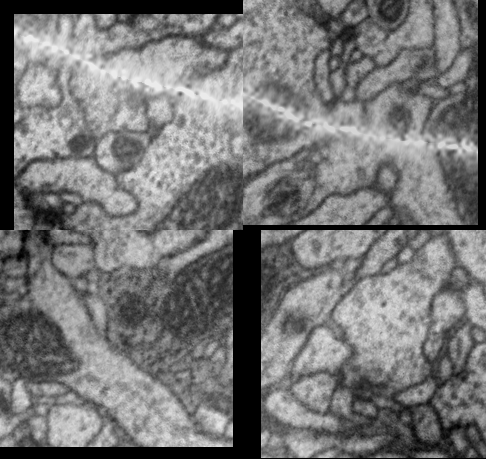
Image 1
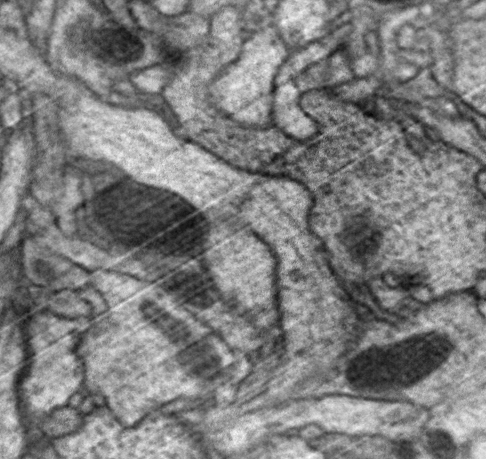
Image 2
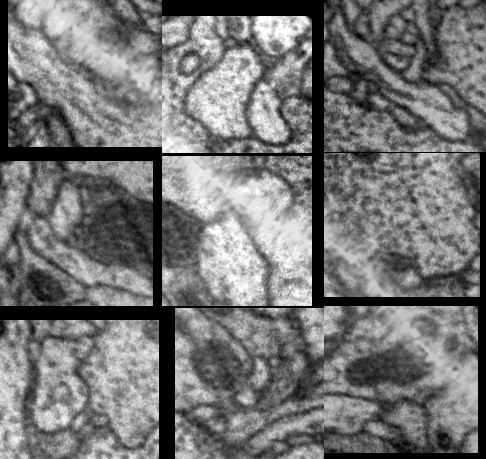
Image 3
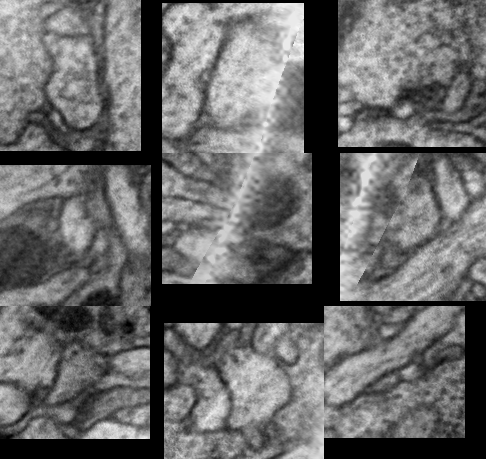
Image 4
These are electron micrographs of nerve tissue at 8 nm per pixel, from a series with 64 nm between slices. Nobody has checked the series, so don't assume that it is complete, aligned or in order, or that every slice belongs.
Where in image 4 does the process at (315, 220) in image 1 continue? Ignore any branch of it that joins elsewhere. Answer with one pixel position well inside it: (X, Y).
(246, 74)

